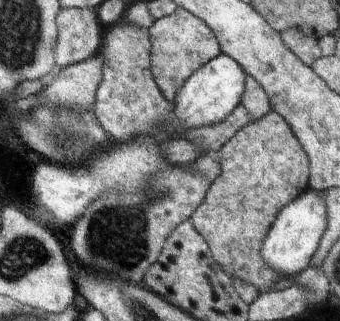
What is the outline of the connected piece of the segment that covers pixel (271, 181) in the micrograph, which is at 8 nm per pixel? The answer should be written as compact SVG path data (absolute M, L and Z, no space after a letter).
M270 111L267 114L264 114L259 120L251 121L242 129L239 129L234 137L231 137L224 145L222 145L222 147L220 147L216 152L215 158L218 159L218 163L220 164L221 174L211 183L211 186L206 192L204 201L191 215L190 221L192 222L192 225L208 244L214 261L222 268L222 271L225 271L231 278L250 284L259 291L259 294L282 288L286 285L284 282L285 277L281 276L272 266L267 266L267 263L261 256L261 247L267 233L270 231L271 225L277 218L279 211L283 207L286 207L286 205L288 205L294 198L297 198L298 195L302 195L309 187L309 159L307 153L302 149L301 143L294 135L291 127L286 123L286 120L282 119L278 113Z

